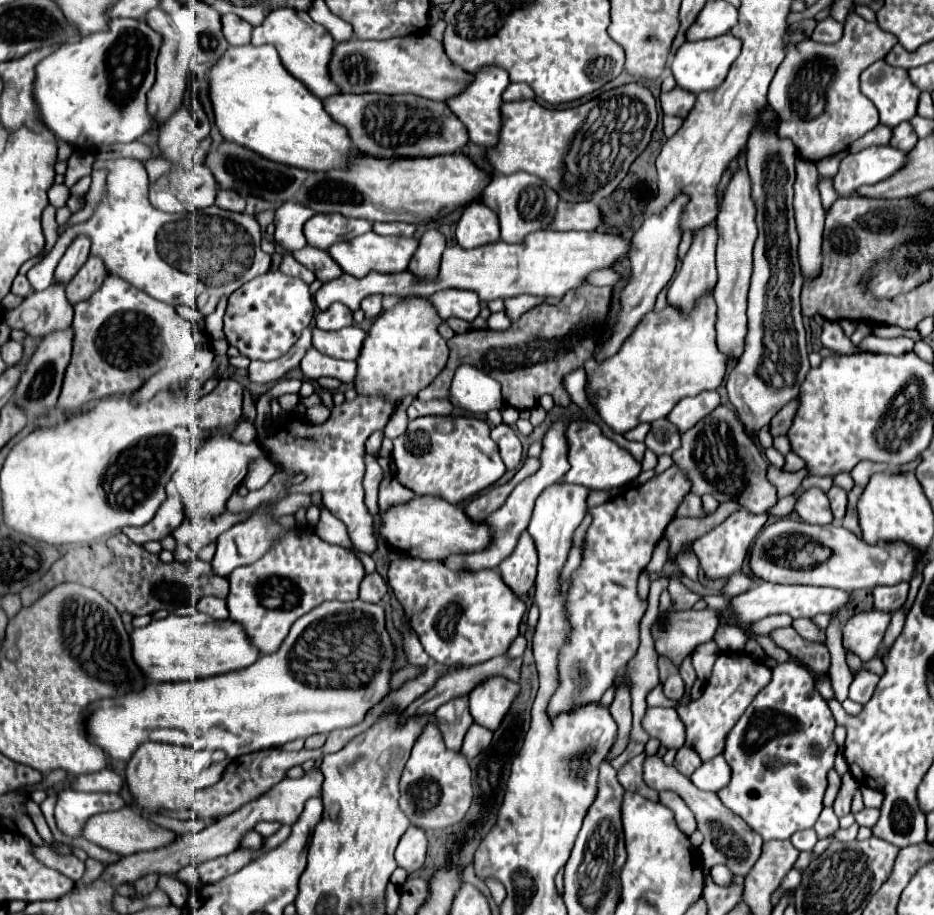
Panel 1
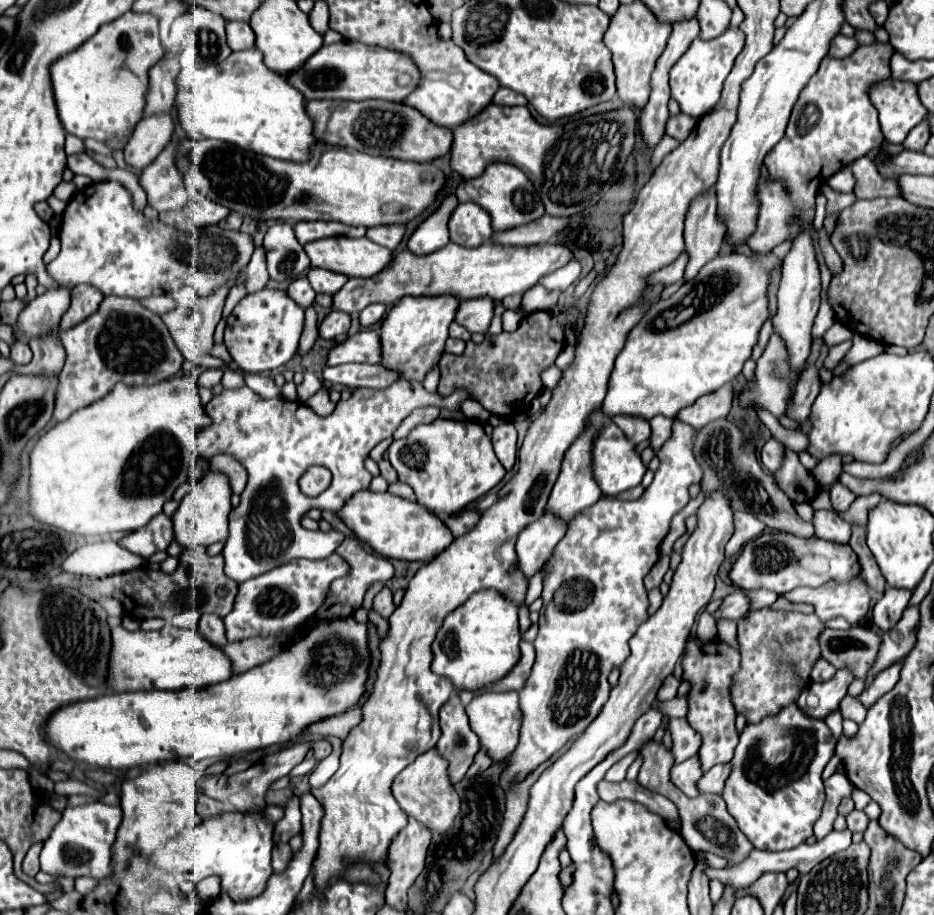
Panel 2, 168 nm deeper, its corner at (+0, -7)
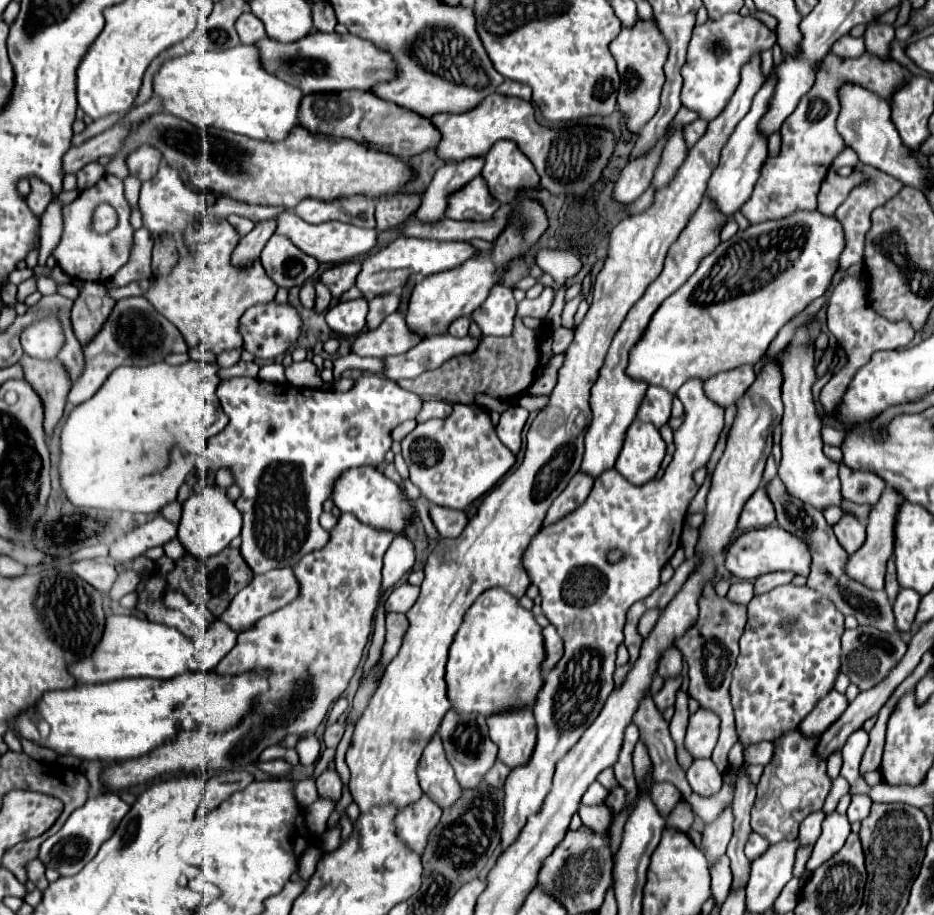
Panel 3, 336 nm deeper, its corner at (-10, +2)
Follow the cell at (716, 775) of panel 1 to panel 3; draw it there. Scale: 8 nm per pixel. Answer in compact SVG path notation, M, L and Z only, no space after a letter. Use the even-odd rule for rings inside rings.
M762 741L762 743L756 743L756 745L748 747L746 761L750 765L764 765L764 763L770 763L772 755L774 755L774 743Z

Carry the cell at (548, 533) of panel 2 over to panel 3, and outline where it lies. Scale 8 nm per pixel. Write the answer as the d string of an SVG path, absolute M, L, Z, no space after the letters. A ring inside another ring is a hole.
M578 471L578 473L570 479L568 487L554 499L554 503L552 503L552 507L548 509L548 515L546 515L546 519L544 519L544 525L554 523L554 521L562 519L566 513L570 513L570 511L574 511L576 507L580 507L580 503L584 503L586 497L590 495L592 485L594 485L592 475L584 475L582 471Z

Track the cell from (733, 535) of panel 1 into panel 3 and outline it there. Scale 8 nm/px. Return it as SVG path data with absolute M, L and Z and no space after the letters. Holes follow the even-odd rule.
M758 487L758 491L746 501L742 515L738 519L738 529L748 531L748 529L760 529L772 525L776 519L772 501L768 499L768 493L764 487Z

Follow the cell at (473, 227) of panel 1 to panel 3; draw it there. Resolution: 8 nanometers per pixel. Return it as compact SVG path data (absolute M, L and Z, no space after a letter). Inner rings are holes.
M478 175L448 197L446 217L458 219L458 221L486 221L494 215L498 207L500 203L492 199L488 185Z

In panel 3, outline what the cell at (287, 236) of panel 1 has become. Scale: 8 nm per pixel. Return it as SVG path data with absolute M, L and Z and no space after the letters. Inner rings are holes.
M282 235L270 237L260 261L268 271L268 277L284 289L302 287L318 271L318 261L302 253L288 237Z

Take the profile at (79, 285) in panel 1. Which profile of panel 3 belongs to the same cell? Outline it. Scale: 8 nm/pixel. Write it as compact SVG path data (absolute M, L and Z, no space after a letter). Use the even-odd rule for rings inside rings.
M84 283L84 289L80 291L72 307L72 329L82 345L90 343L90 339L96 337L102 323L108 319L114 303L116 301L106 295L104 283Z

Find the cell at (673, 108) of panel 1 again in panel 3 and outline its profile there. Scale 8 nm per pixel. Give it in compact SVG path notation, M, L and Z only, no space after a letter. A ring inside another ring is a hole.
M696 119L694 123L690 123L690 125L684 127L684 139L686 139L688 147L692 147L706 133L706 125L708 123L704 119Z

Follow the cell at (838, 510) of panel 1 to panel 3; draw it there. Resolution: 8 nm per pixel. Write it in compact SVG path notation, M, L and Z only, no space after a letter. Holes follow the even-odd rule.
M840 463L840 483L846 501L870 507L876 505L882 491L886 489L884 479L872 475L872 471L852 471L844 463Z

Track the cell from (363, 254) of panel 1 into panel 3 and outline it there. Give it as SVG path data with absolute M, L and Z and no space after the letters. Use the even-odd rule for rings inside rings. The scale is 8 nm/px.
M286 211L278 217L278 227L276 227L274 233L292 239L292 243L296 247L300 247L300 251L316 257L320 263L340 263L340 261L348 261L348 259L352 259L360 253L368 253L376 245L376 235L378 235L376 229L362 229L362 227L346 225L346 223L340 223L340 221L316 223L316 225L314 223L304 223L292 211Z

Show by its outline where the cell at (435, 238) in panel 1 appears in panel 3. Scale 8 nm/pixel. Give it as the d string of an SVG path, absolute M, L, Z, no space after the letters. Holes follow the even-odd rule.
M472 157L456 163L446 163L440 167L430 181L422 207L416 213L418 221L440 221L444 219L444 209L448 205L448 195L462 189L468 181L472 181L476 175L480 175L484 167L484 157Z

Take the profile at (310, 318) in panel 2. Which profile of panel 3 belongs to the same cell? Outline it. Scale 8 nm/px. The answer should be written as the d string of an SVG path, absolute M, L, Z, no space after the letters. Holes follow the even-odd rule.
M320 279L314 281L314 287L316 287L316 307L314 309L322 311L322 309L326 309L330 305L332 295L330 295L328 287L324 287L324 283L320 283Z

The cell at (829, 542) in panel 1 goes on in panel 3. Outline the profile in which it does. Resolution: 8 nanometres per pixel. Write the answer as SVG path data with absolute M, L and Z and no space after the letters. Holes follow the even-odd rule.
M770 525L762 529L752 529L736 537L726 549L726 569L740 579L754 579L772 571L794 571L796 575L808 575L810 571L810 553L808 543L800 537L784 531L782 527Z

